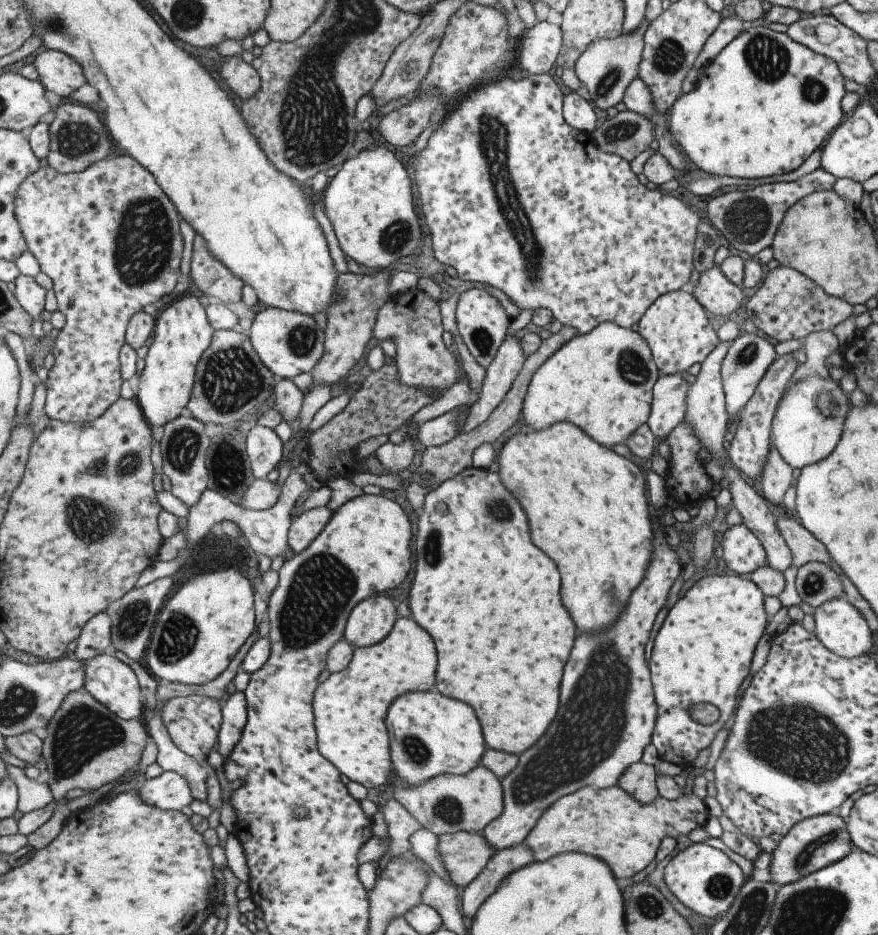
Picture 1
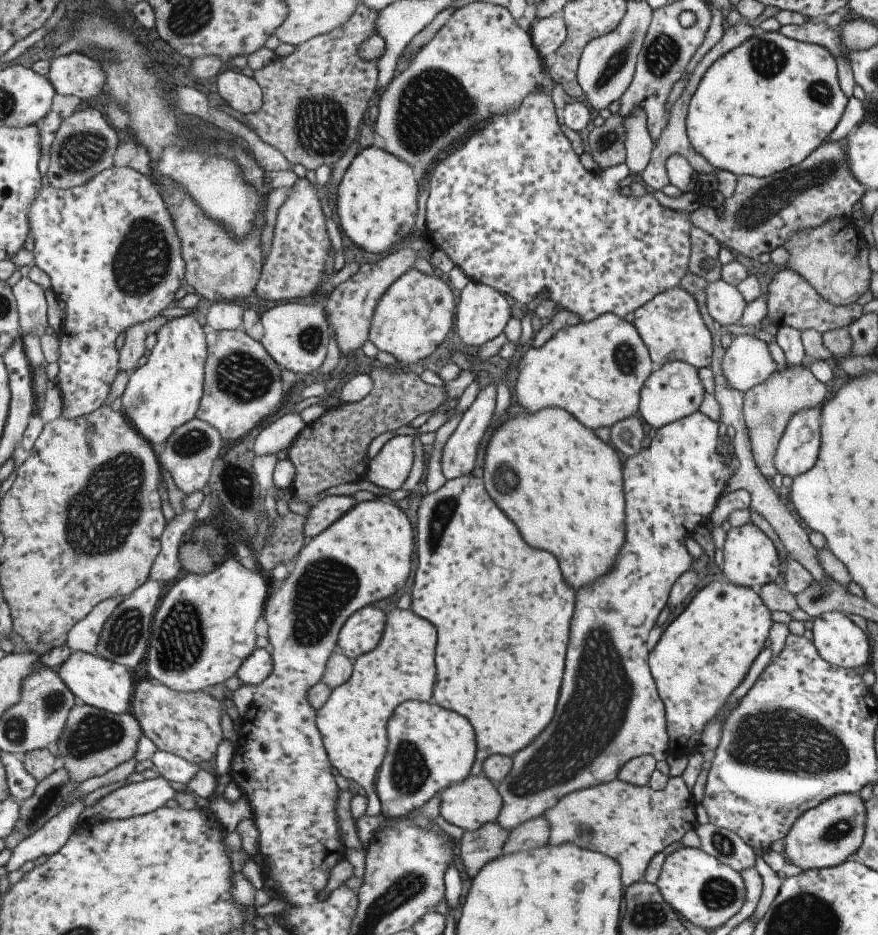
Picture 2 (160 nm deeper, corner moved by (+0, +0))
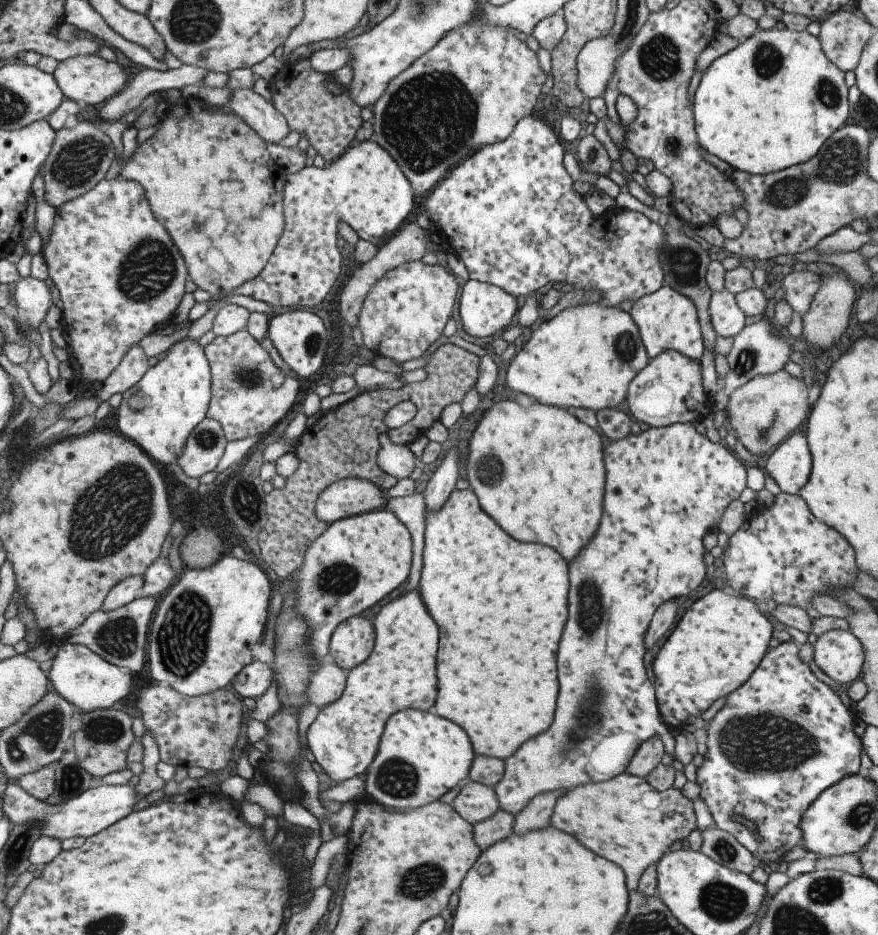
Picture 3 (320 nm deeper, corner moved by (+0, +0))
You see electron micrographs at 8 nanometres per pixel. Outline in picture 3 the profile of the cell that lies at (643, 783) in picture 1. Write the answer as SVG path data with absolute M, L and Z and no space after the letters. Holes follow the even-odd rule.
M653 735L651 738L644 740L635 749L624 772L645 778L656 767L656 764L660 762L663 753L664 748L660 738L657 735Z

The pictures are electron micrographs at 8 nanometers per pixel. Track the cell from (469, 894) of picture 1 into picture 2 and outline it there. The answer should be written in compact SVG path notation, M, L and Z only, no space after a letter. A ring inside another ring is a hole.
M541 814L534 819L526 820L511 829L507 840L502 846L502 854L511 854L519 851L531 850L548 842L549 825L545 815Z

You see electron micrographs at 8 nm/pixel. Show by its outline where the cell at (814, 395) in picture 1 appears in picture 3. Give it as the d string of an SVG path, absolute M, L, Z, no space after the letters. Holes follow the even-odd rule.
M803 432L782 440L767 453L766 459L763 468L780 491L797 495L810 475L812 463Z

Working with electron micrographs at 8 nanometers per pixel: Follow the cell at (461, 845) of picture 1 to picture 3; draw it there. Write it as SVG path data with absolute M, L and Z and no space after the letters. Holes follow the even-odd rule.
M499 808L489 818L472 824L473 840L482 851L490 844L511 835L513 823L514 816Z

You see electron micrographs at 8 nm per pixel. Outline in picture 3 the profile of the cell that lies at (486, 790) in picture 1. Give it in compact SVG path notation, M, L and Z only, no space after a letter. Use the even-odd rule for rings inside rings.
M473 781L467 782L459 792L451 793L447 799L453 810L470 825L489 818L500 808L492 787Z

